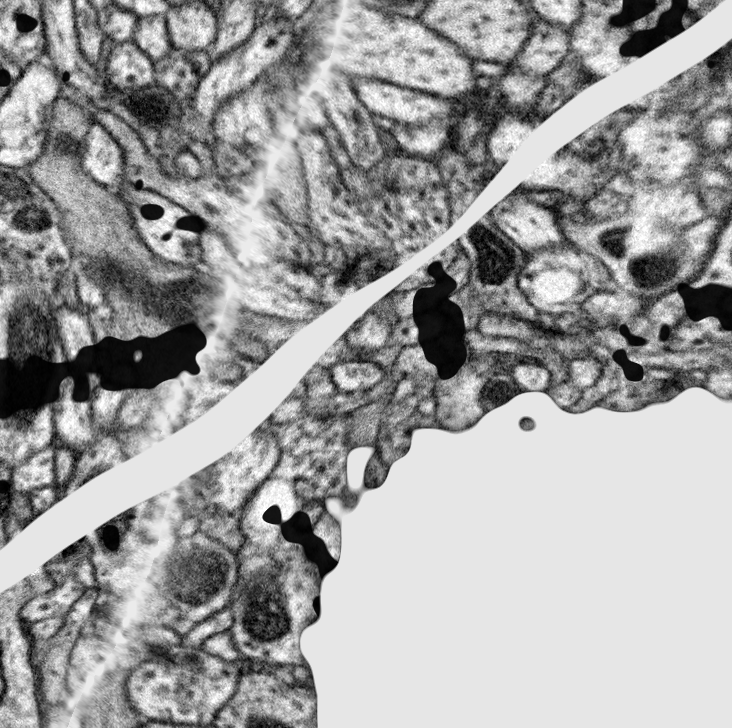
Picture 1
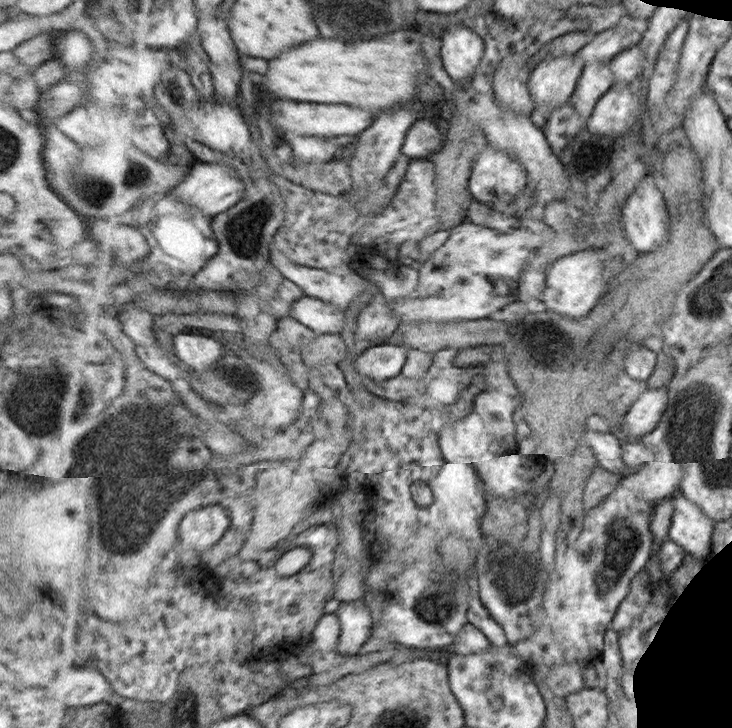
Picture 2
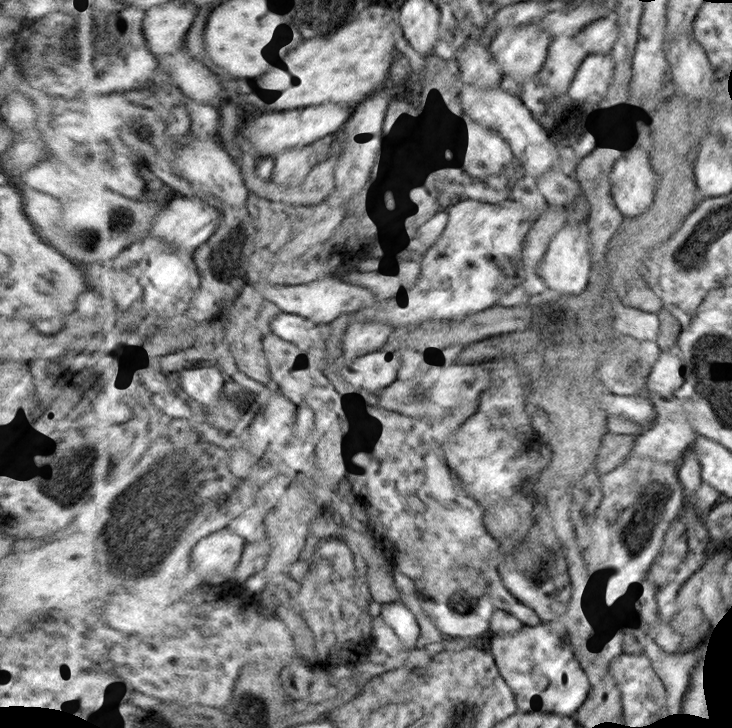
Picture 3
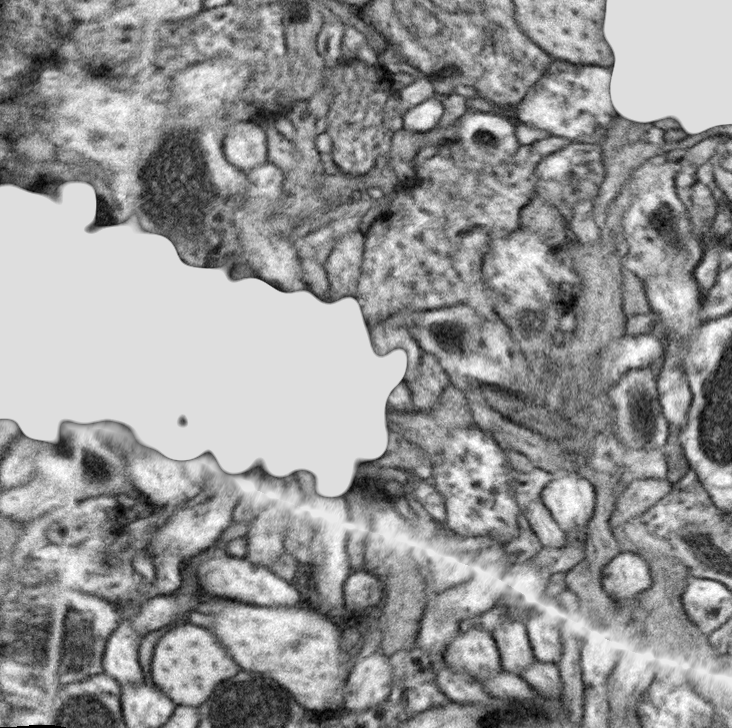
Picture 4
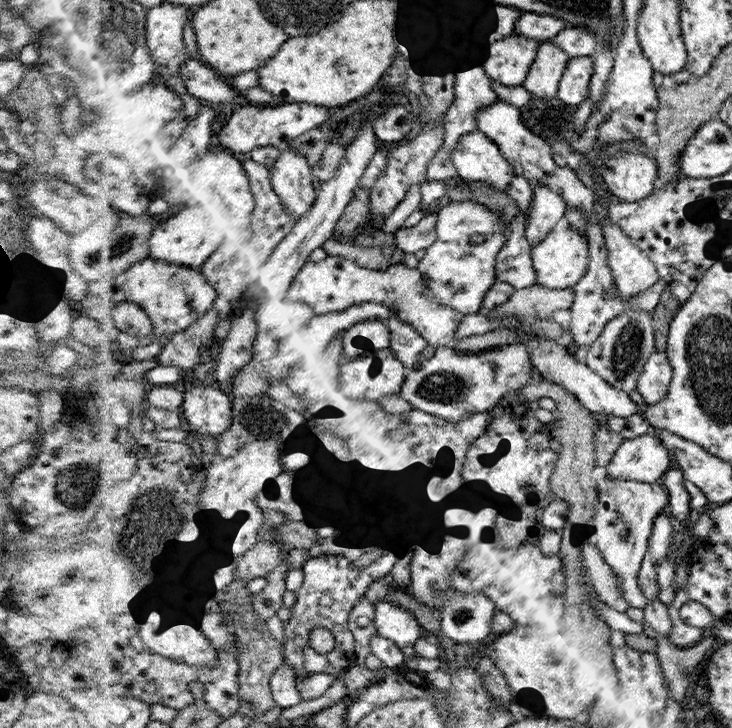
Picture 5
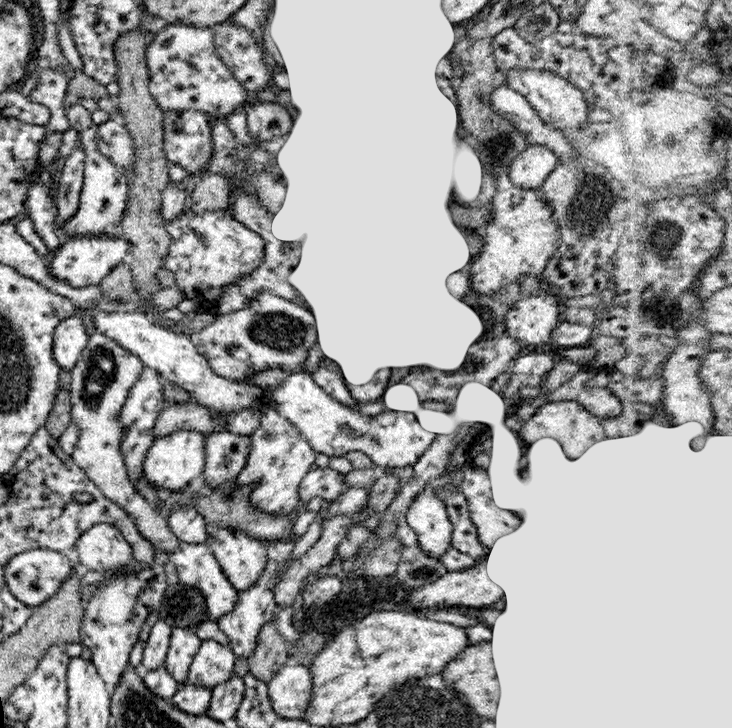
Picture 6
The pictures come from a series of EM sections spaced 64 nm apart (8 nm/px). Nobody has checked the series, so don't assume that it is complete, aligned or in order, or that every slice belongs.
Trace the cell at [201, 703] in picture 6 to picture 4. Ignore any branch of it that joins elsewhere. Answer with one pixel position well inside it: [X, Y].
[507, 685]

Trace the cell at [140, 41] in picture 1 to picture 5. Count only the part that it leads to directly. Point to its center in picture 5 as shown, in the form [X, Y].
[544, 78]

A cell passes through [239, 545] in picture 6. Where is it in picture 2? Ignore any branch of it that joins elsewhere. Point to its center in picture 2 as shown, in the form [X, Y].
[496, 176]

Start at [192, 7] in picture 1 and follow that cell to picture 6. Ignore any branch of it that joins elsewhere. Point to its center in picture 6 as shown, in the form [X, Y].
[212, 663]

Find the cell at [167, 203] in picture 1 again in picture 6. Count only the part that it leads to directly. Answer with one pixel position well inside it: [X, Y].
[175, 459]

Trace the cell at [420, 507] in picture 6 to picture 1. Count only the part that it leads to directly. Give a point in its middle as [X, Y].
[420, 140]

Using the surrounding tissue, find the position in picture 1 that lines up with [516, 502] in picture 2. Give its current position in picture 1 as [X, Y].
[211, 517]

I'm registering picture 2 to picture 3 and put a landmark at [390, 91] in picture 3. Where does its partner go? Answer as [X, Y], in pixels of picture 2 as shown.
[417, 114]

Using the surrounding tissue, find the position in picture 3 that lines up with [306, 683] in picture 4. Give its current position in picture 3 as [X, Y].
[367, 30]

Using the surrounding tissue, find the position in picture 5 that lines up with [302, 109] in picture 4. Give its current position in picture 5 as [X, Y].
[264, 611]

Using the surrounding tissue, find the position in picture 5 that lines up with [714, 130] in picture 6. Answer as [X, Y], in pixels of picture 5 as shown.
[16, 598]

